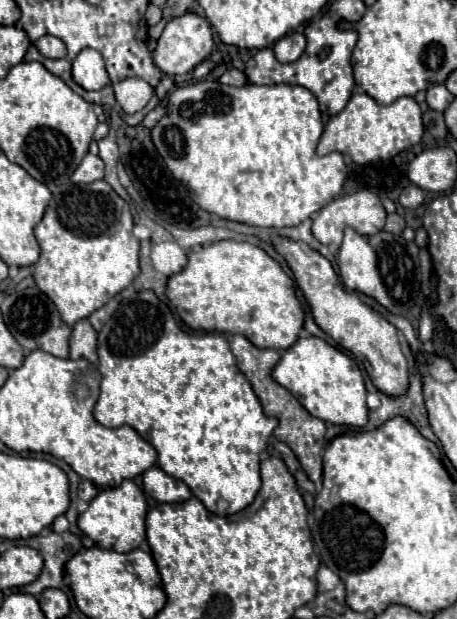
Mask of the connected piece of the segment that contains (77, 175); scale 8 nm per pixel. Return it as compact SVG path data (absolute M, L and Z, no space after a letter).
M87 154L83 158L83 162L79 164L79 168L73 172L71 180L75 184L83 184L83 182L95 182L95 180L101 180L103 178L103 160L95 154Z

